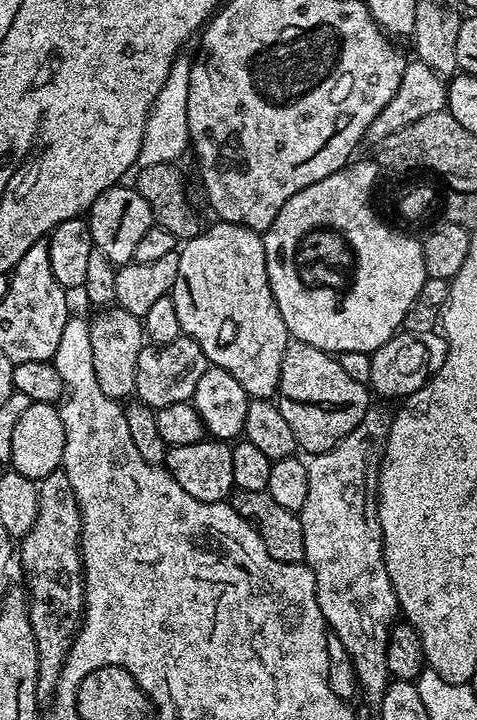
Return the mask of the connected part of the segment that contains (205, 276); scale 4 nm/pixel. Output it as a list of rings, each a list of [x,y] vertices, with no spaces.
[[[212,222],[194,238],[183,241],[179,254],[178,278],[174,278],[170,295],[178,313],[181,333],[198,342],[209,365],[229,372],[249,398],[266,400],[275,397],[280,390],[282,358],[290,343],[290,333],[270,290],[263,235],[241,224]]]

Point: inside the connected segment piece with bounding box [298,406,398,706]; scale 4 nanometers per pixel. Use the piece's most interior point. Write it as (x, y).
(344, 543)

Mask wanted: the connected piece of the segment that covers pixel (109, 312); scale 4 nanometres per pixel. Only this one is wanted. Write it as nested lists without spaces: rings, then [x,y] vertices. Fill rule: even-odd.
[[[119,306],[105,307],[96,314],[90,320],[90,350],[94,350],[94,374],[98,374],[98,386],[106,398],[127,401],[136,391],[138,354],[146,343],[144,325],[141,317]]]

